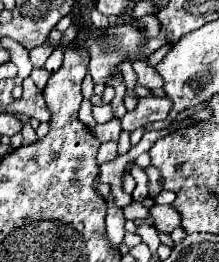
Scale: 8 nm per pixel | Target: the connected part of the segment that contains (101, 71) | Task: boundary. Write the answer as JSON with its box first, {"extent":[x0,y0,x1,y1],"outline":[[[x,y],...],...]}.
{"extent":[73,24,143,104],"outline":[[[117,24],[105,30],[87,28],[83,34],[77,36],[73,44],[89,50],[91,54],[89,74],[93,76],[93,82],[105,84],[103,102],[111,104],[113,88],[107,86],[107,78],[117,72],[117,66],[125,58],[137,58],[143,44],[141,30],[131,24],[123,24],[123,26]]]}

